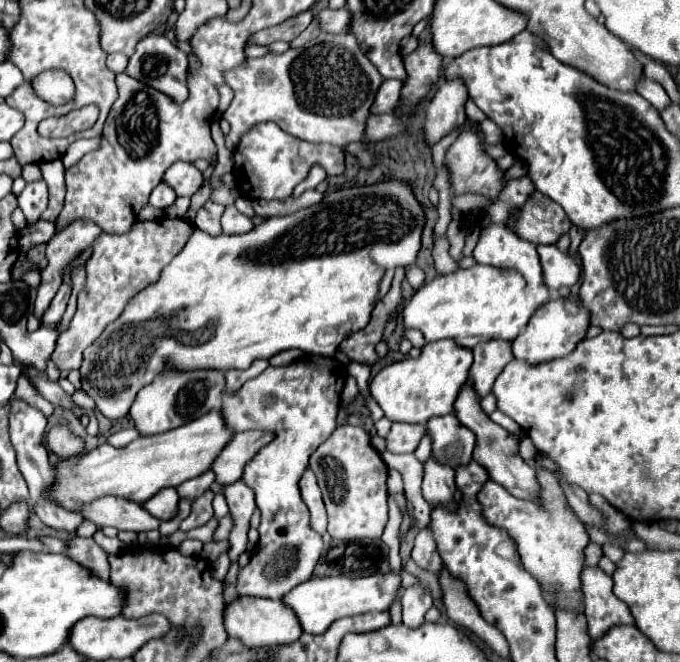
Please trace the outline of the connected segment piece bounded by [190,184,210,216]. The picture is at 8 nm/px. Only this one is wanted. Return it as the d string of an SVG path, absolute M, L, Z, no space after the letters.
M206 184L206 186L202 186L194 196L192 196L192 206L190 206L190 212L192 212L192 216L196 214L196 210L200 208L200 206L204 206L204 202L210 198L210 184Z

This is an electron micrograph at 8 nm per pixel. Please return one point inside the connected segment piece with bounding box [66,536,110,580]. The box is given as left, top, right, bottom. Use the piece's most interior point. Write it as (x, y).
(84, 550)

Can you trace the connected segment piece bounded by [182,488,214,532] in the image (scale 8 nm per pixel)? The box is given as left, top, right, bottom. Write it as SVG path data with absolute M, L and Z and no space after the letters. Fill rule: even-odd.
M208 488L202 496L198 496L194 502L192 502L192 512L190 516L182 522L182 530L188 532L196 526L204 526L210 518L212 518L212 498L214 498L214 492Z

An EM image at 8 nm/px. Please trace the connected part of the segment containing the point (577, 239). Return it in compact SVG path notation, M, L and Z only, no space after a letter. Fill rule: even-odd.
M573 225L569 231L571 238L571 244L569 247L570 255L574 258L578 254L578 247L581 241L583 240L584 230Z

